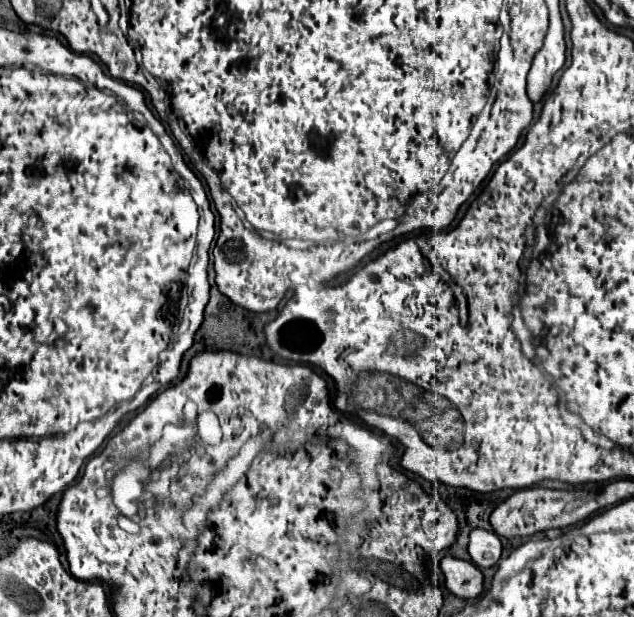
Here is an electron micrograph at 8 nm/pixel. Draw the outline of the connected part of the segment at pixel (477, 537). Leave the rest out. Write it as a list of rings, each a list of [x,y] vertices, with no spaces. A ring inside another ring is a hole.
[[[474,529],[470,533],[468,553],[478,567],[494,567],[500,561],[502,545],[494,533],[484,529]]]

